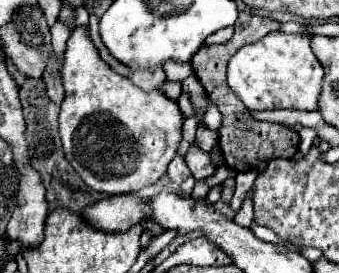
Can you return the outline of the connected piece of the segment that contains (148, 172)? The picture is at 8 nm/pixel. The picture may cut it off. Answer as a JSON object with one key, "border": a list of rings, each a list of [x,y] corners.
{"border":[[[77,26],[67,40],[63,86],[65,100],[59,114],[63,152],[87,186],[125,194],[151,186],[165,174],[181,142],[179,106],[161,92],[143,92],[129,78],[119,76],[101,60],[87,26]]]}

